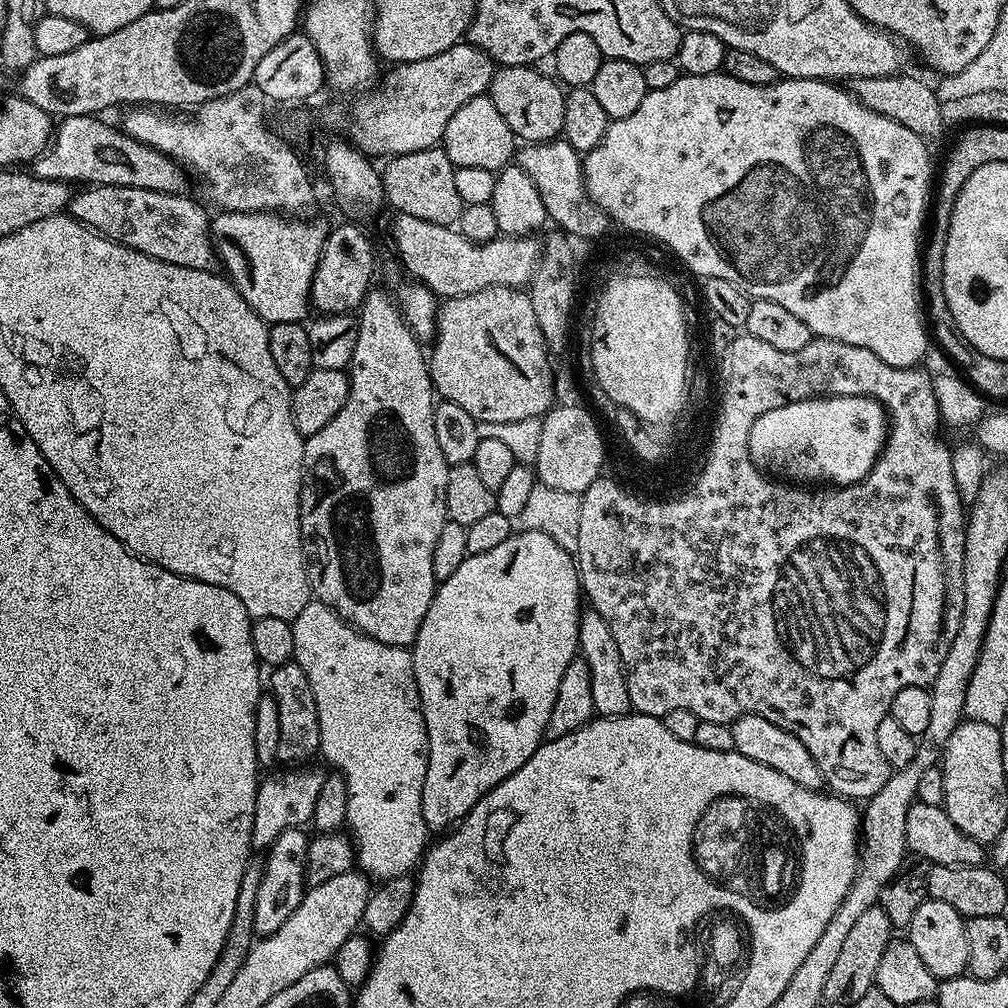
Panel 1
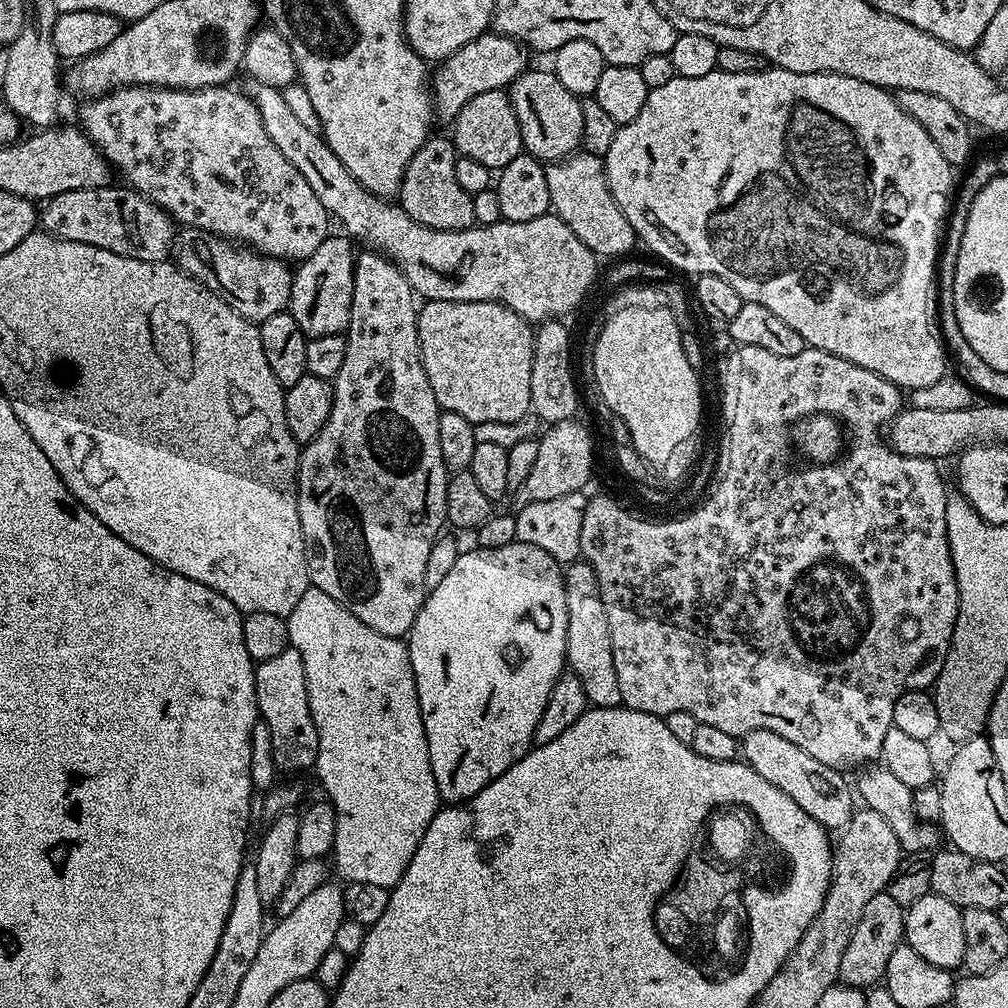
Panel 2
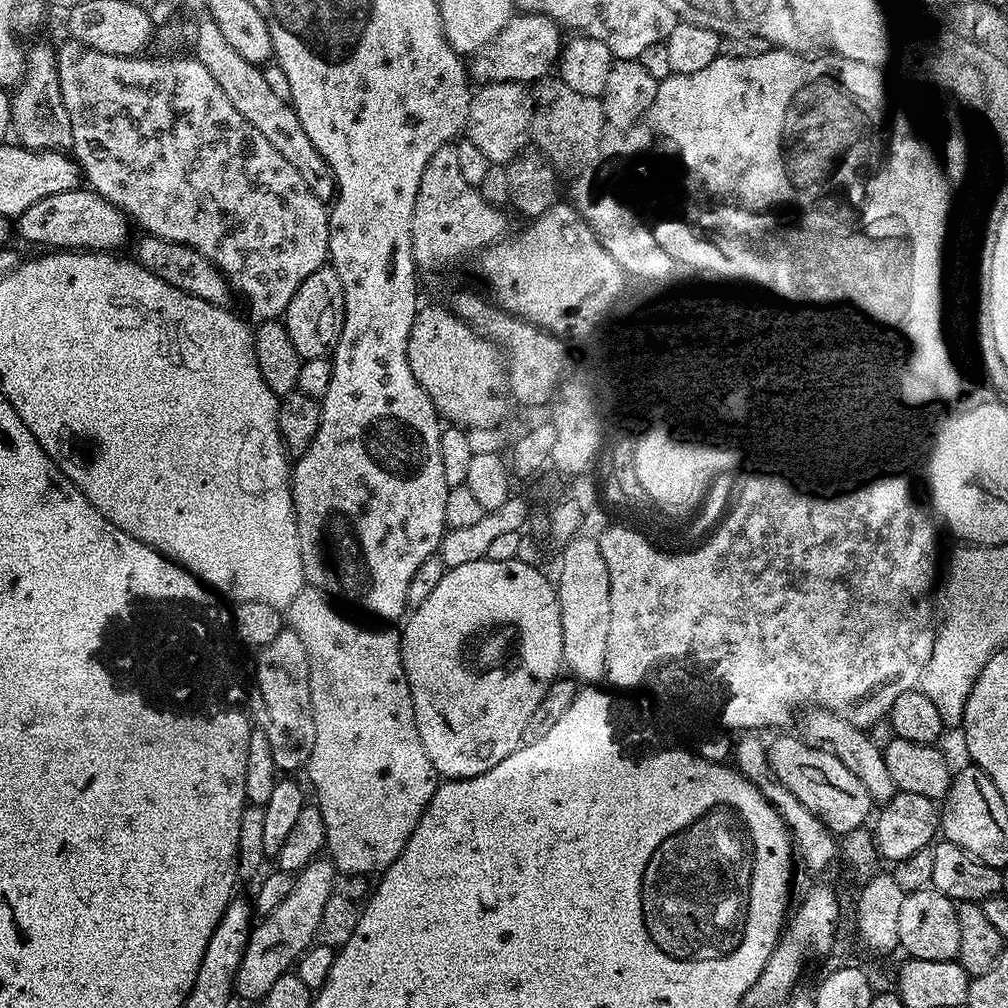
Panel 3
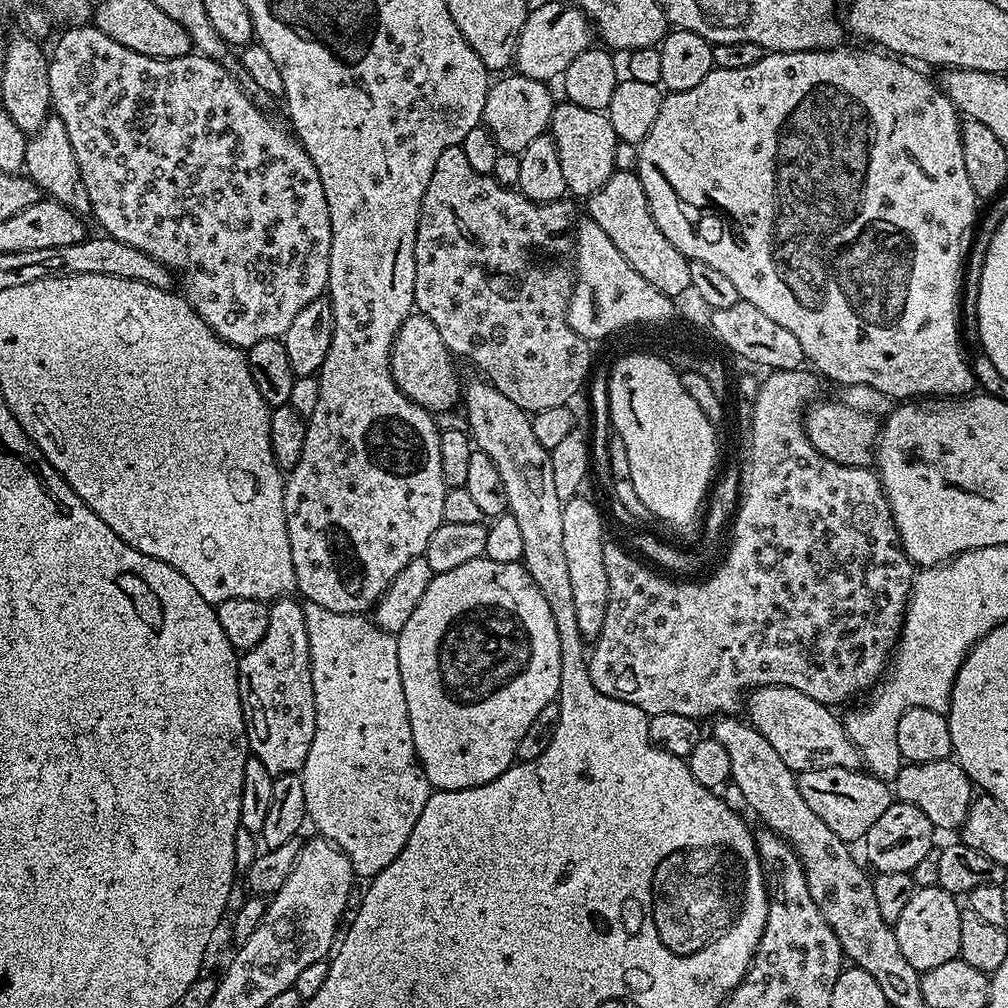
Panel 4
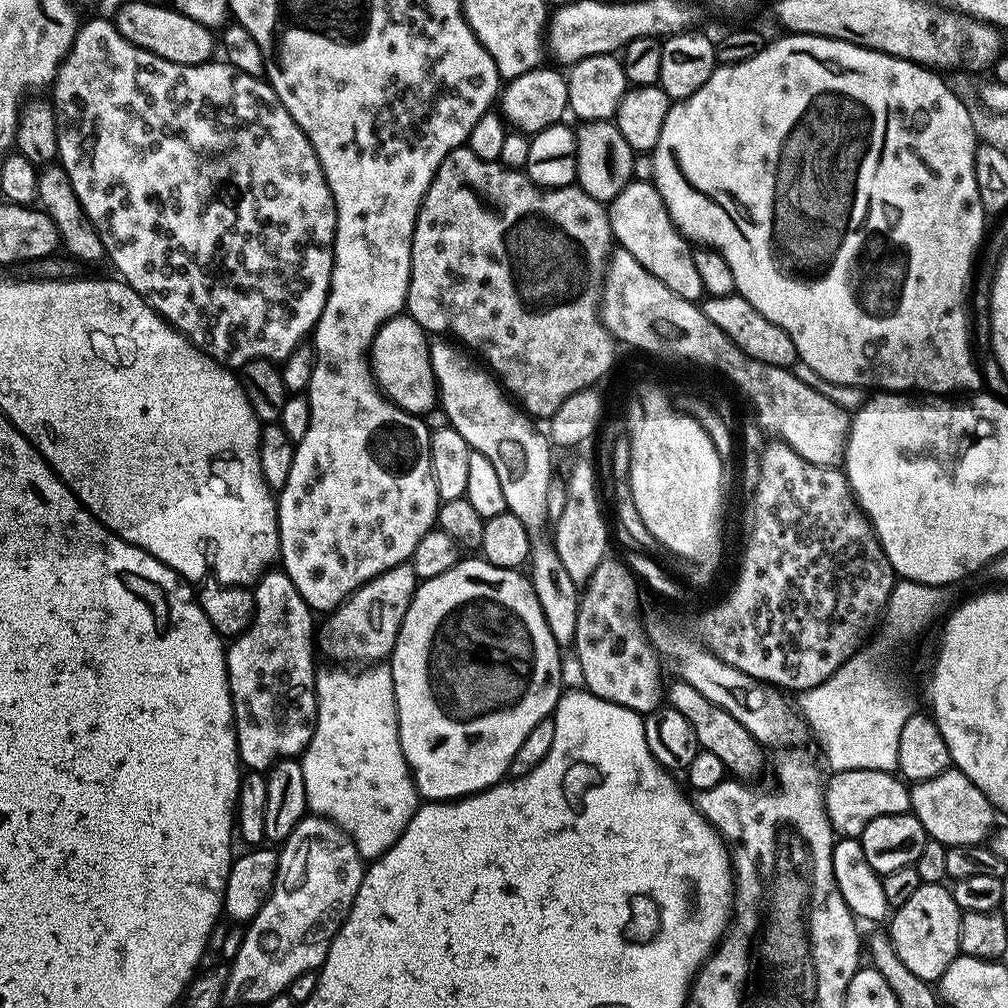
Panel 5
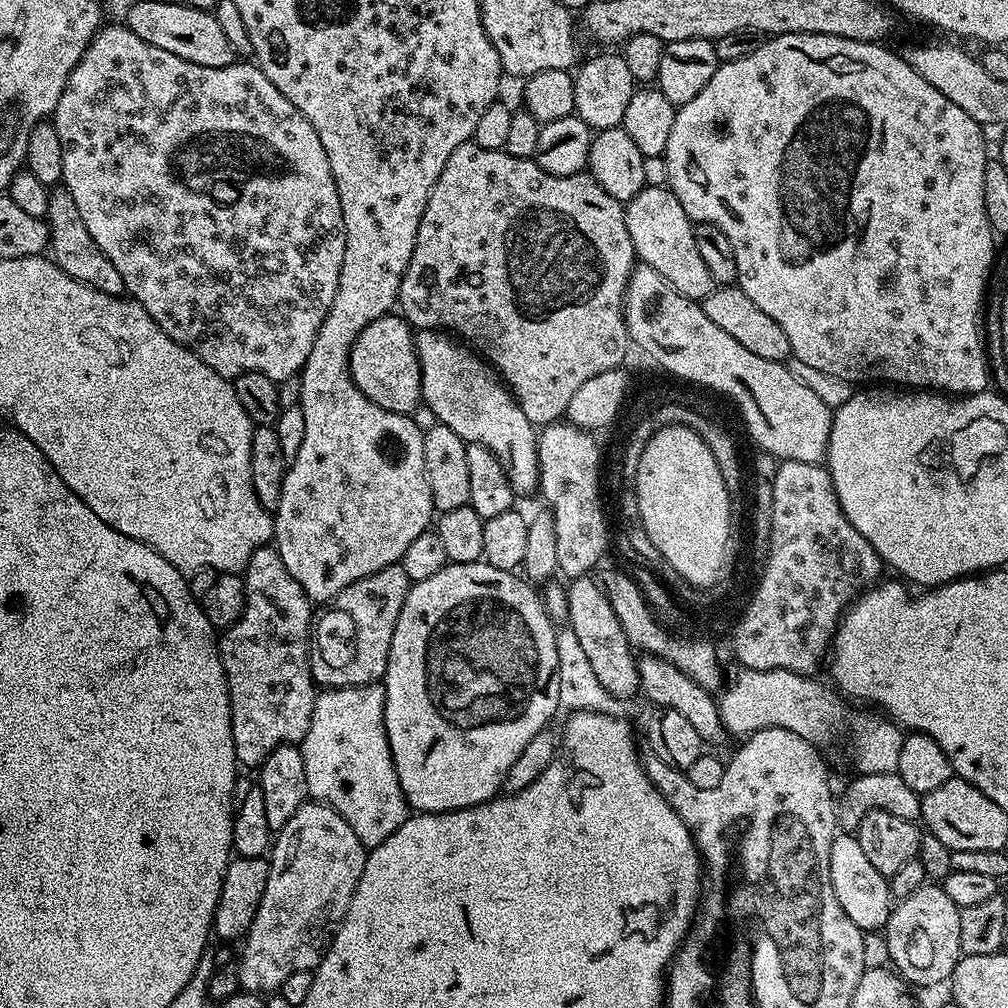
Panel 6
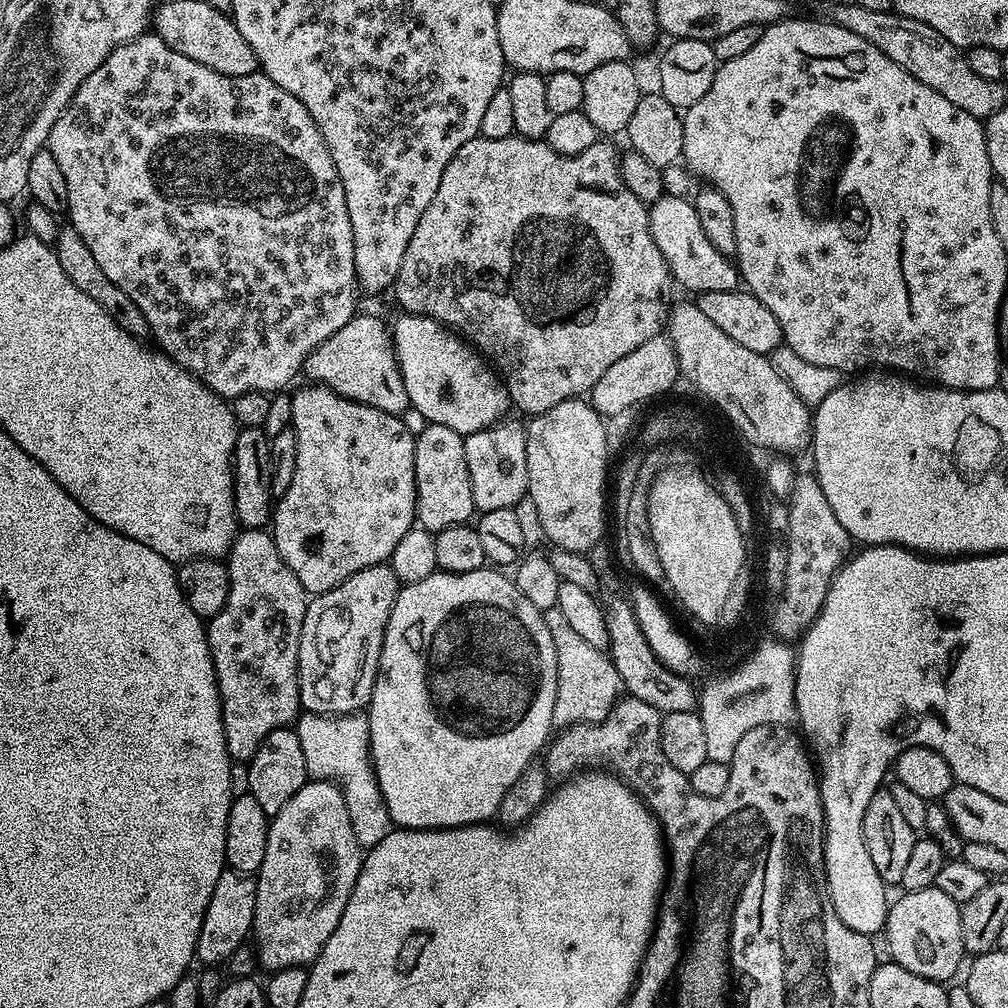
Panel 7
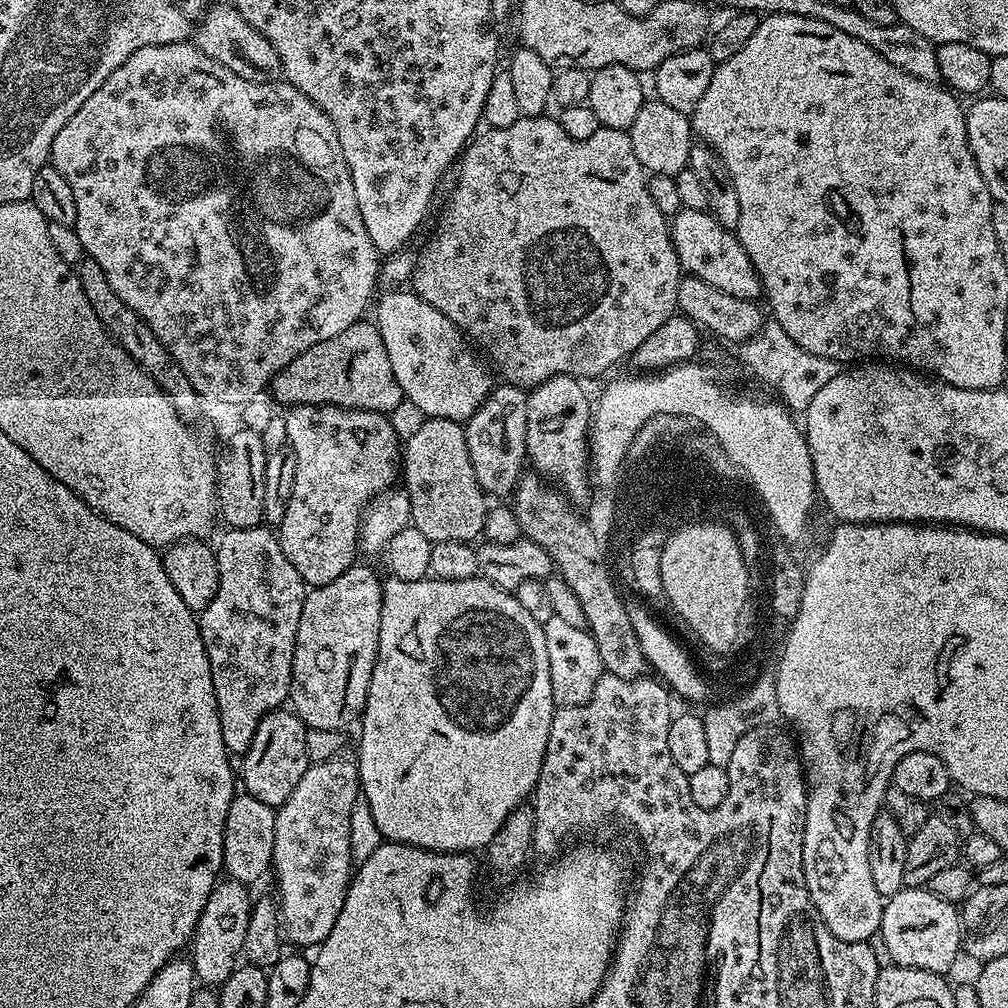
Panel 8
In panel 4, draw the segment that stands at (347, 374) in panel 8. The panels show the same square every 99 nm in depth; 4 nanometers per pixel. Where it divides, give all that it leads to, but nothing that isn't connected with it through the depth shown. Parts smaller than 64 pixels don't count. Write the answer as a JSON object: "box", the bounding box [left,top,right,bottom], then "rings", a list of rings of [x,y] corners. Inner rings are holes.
{"box":[390,311,462,414],"rings":[[[413,311],[408,315],[393,335],[390,350],[392,381],[398,386],[400,395],[433,414],[448,412],[461,403],[462,383],[456,374],[455,363],[457,361],[442,342],[438,330],[434,330],[434,322],[421,312]]]}

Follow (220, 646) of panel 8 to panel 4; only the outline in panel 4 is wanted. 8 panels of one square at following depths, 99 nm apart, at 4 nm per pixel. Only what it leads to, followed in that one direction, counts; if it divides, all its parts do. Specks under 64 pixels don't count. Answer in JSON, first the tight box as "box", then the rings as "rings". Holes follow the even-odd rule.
{"box":[238,595,316,777],"rings":[[[291,595],[271,601],[270,626],[258,646],[239,657],[238,694],[248,731],[248,750],[270,770],[272,777],[304,771],[310,742],[314,742],[316,703],[310,666],[310,642],[306,638],[304,604]]]}

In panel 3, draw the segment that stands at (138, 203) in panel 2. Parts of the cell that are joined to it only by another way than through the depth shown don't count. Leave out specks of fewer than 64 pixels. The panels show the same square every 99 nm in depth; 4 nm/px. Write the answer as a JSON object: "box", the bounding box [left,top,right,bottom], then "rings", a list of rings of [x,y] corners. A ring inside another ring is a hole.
{"box":[14,186,129,253],"rings":[[[81,186],[63,192],[62,194],[50,194],[50,198],[42,198],[42,202],[34,202],[20,216],[15,217],[14,232],[21,236],[28,244],[41,244],[44,250],[95,250],[97,252],[115,253],[128,240],[129,217],[124,211],[102,198],[96,192]]]}

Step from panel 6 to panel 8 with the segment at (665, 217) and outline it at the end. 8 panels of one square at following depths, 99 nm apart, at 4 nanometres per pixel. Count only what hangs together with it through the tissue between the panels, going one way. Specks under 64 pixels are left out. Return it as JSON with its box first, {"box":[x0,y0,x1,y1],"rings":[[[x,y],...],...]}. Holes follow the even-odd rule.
{"box":[670,208,764,301],"rings":[[[681,208],[671,217],[670,227],[680,267],[687,275],[702,278],[702,282],[710,282],[710,286],[715,286],[718,290],[722,290],[722,294],[731,294],[734,298],[755,301],[761,299],[764,287],[760,275],[758,270],[754,270],[750,254],[746,254],[742,242],[733,229],[722,227],[709,211],[689,208]]]}

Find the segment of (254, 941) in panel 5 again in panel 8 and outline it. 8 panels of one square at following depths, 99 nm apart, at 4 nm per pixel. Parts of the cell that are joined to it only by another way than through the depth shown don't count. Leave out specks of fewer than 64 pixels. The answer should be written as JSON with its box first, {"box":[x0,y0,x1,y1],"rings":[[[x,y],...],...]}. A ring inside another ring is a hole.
{"box":[271,756,359,949],"rings":[[[335,756],[328,760],[315,761],[308,767],[295,786],[290,798],[277,809],[275,818],[275,842],[271,871],[276,872],[280,926],[285,941],[297,944],[297,949],[315,949],[334,930],[338,914],[342,914],[342,902],[348,893],[348,885],[354,875],[354,861],[350,854],[350,815],[359,801],[359,765]]]}

